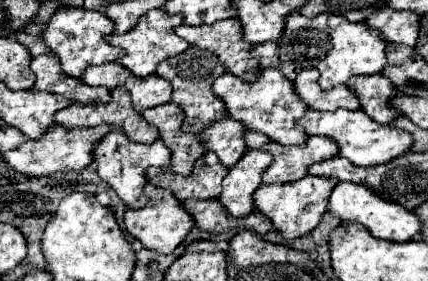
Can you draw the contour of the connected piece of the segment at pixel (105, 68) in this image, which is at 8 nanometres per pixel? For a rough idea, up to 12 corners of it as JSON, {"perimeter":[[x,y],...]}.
{"perimeter":[[104,63],[84,73],[86,85],[116,89],[132,77],[118,63]]}

